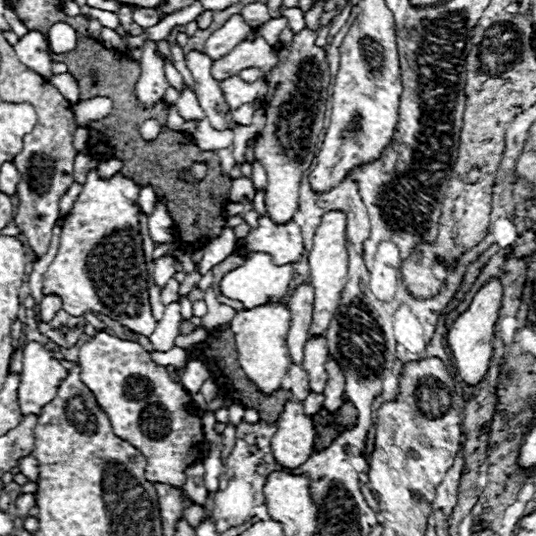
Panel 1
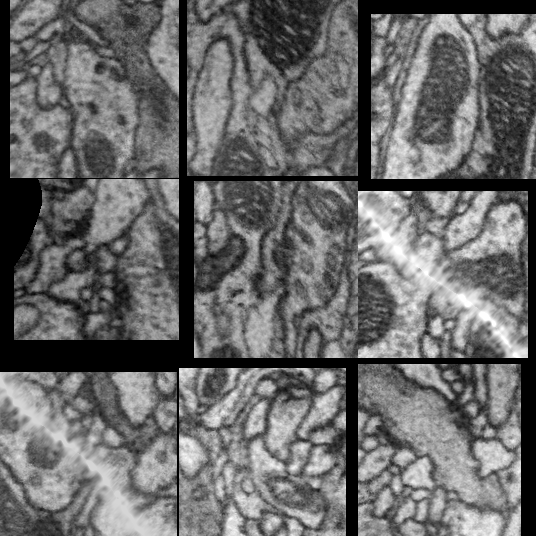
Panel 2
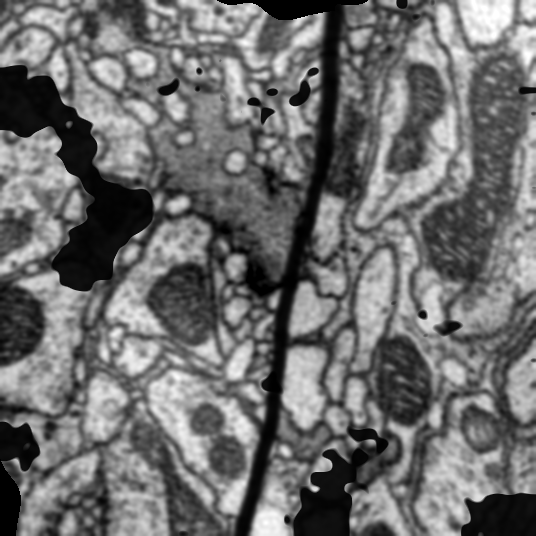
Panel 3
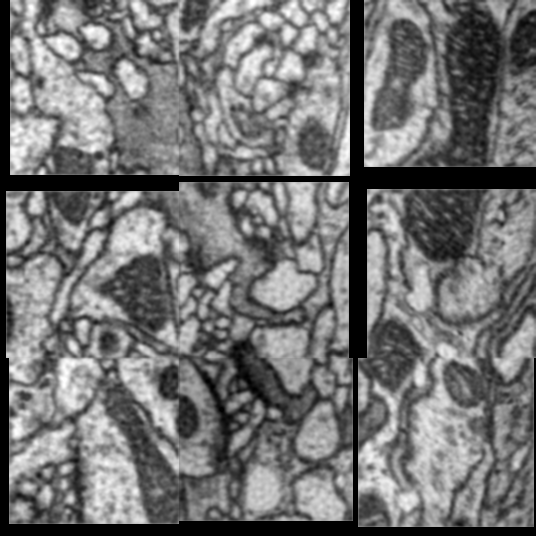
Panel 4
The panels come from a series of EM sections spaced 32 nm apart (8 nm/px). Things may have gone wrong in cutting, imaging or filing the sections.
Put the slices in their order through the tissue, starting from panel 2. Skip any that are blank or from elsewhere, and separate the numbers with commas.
2, 4, 3, 1

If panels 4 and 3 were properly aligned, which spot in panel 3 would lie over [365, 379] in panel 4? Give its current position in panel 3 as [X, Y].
[380, 417]

